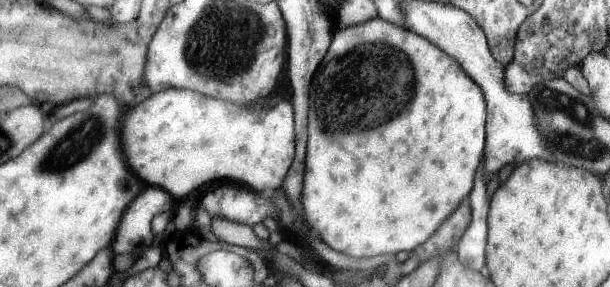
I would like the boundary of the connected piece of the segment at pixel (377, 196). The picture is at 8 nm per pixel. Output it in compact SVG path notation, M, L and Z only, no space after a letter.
M379 16L359 25L336 25L328 52L315 76L309 88L310 104L322 104L328 98L364 96L372 102L378 98L396 102L398 110L394 110L390 122L378 124L376 128L366 128L356 134L334 134L318 128L318 118L316 114L312 116L310 108L302 198L303 215L312 234L331 249L357 259L396 254L400 250L413 251L468 199L475 186L487 140L487 101L482 88L455 58L432 41Z

